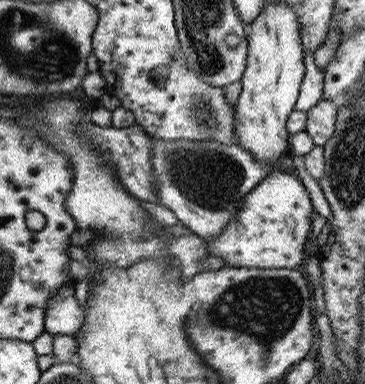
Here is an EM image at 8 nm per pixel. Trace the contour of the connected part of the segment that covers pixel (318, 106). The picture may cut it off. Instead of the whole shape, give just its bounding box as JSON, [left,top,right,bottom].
[304,100,337,146]

